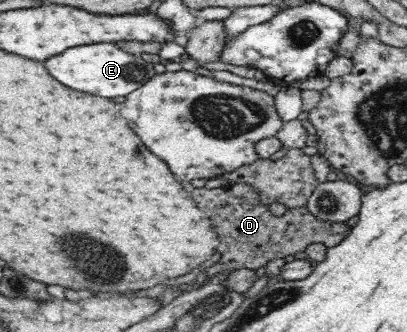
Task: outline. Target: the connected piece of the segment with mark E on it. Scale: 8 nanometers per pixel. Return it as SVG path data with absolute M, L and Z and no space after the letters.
M115 43L74 46L64 50L62 54L52 56L46 62L46 68L58 82L62 82L74 90L90 92L90 94L98 94L98 96L110 99L116 98L116 96L128 96L157 74L154 63L144 61L140 55L124 51Z

